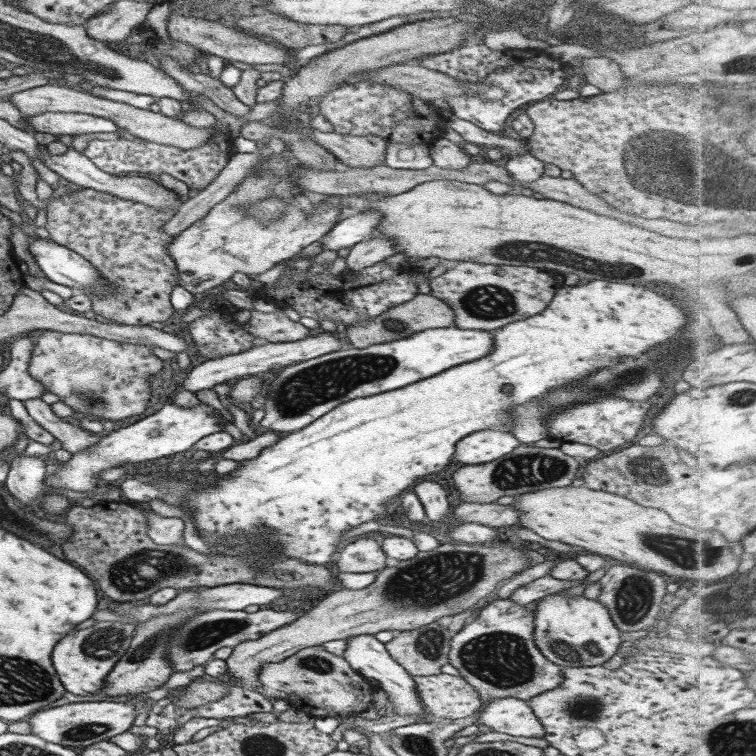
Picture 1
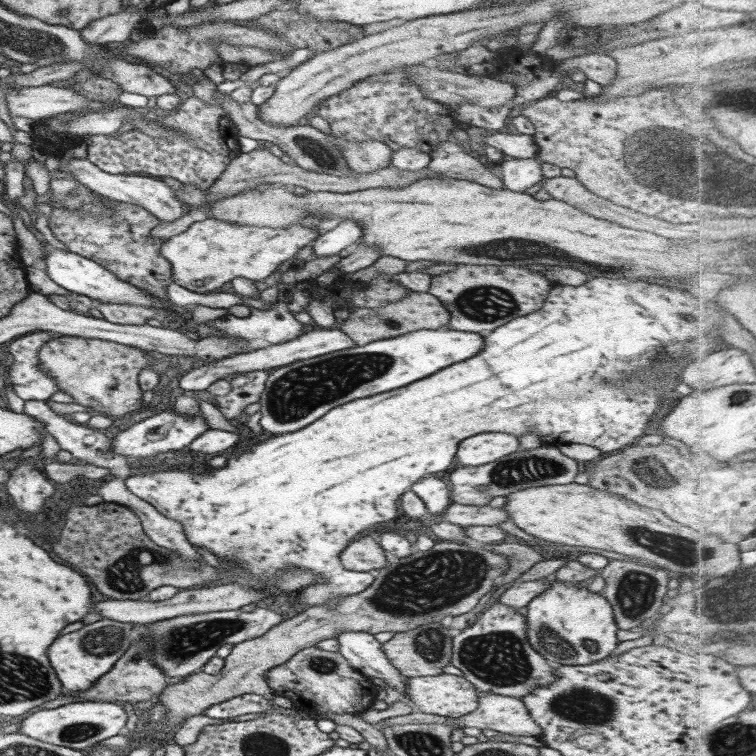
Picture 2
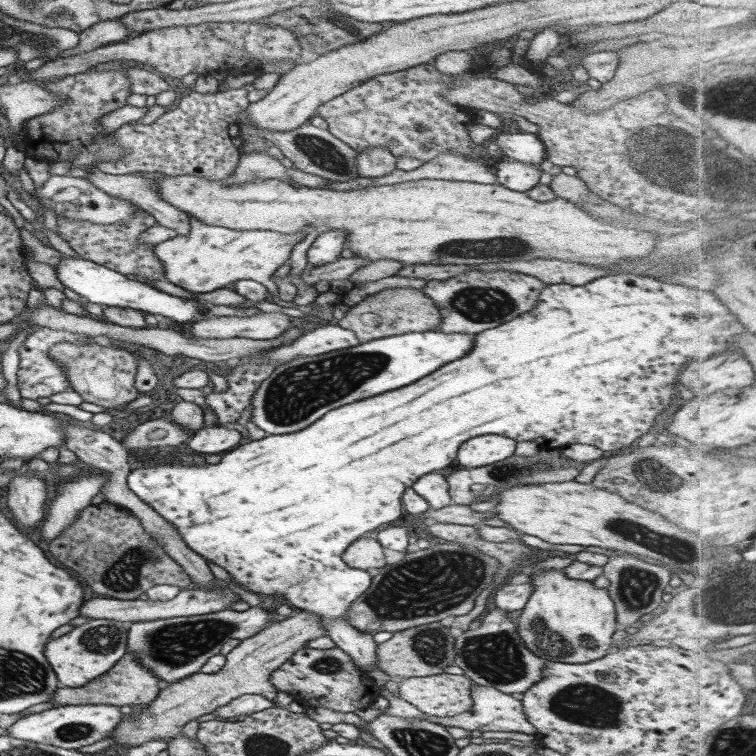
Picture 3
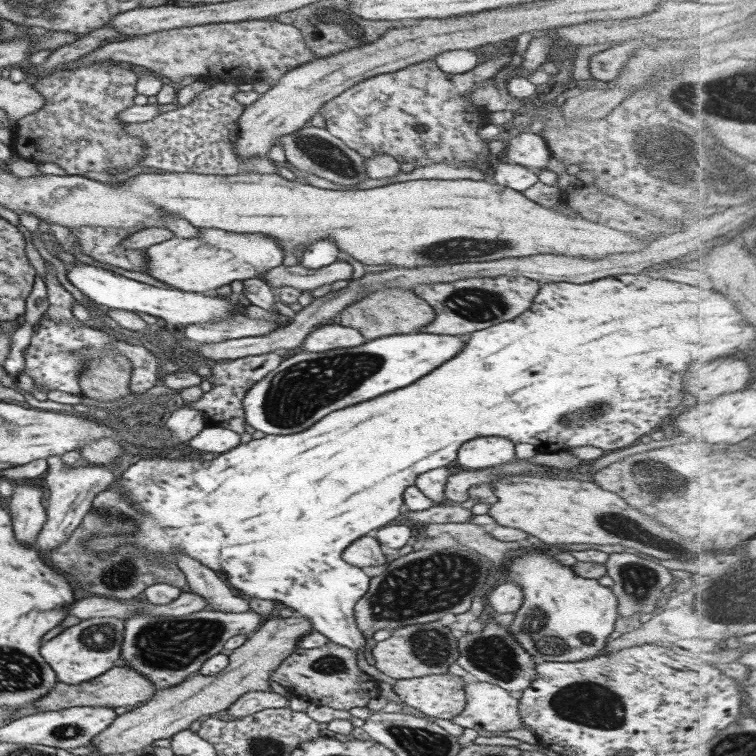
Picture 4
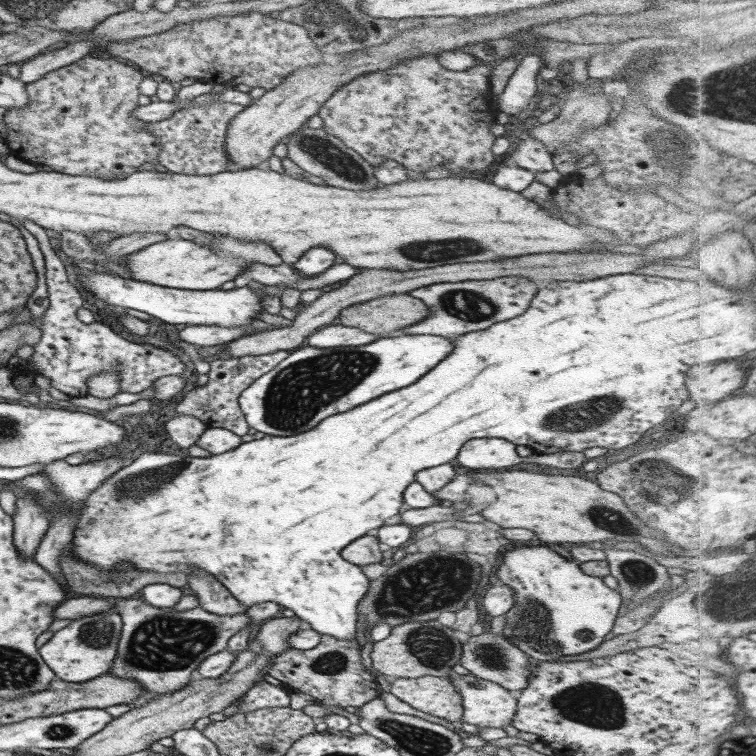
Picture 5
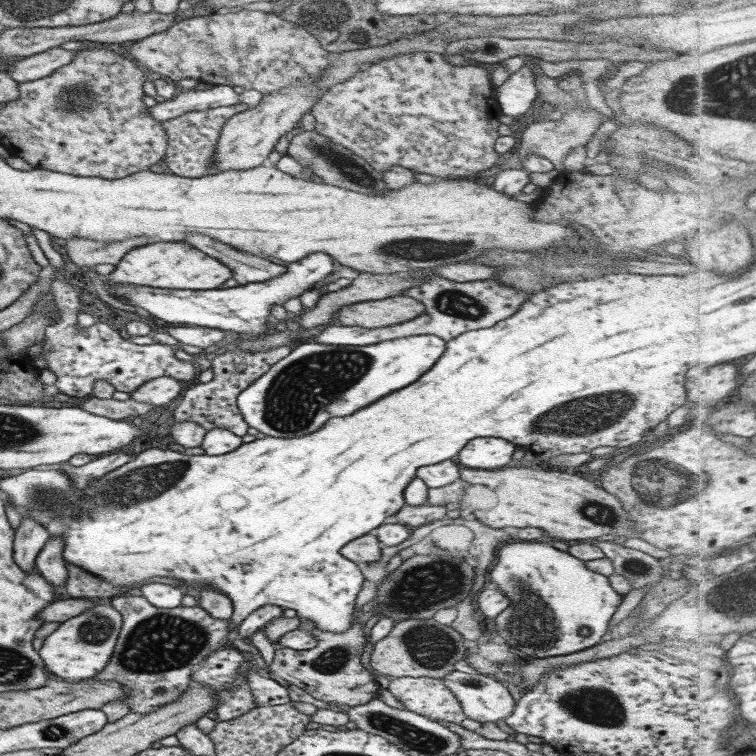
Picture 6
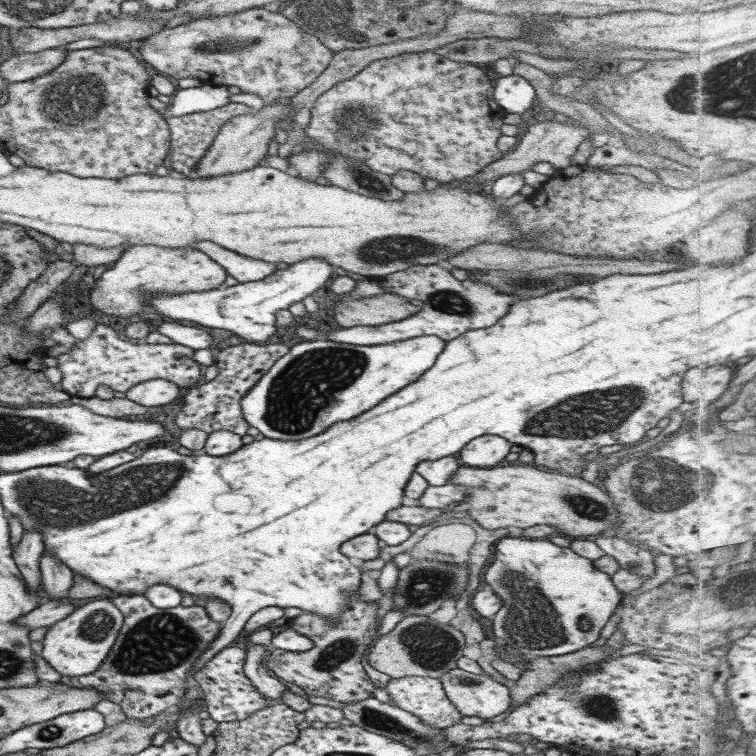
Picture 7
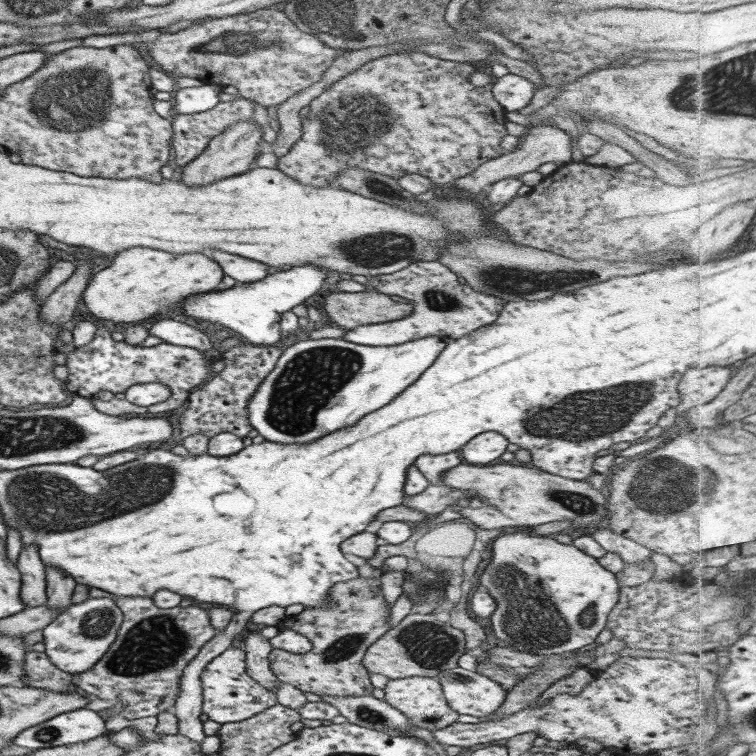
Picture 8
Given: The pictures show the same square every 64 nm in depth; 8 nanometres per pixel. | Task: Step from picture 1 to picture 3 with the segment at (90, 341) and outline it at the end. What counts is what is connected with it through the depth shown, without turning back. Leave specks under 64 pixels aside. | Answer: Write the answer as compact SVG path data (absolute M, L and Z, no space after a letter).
M63 341L51 345L47 356L59 364L65 372L69 389L77 392L83 402L91 402L103 408L119 409L137 398L137 389L133 386L137 360L133 353L117 345L107 346L97 343L69 343Z

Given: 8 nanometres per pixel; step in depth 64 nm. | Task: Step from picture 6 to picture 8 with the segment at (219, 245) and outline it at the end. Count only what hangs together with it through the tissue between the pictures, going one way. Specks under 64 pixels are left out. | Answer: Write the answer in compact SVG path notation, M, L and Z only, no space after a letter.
M211 249L210 257L221 267L225 276L243 284L257 282L265 278L272 268L250 258Z

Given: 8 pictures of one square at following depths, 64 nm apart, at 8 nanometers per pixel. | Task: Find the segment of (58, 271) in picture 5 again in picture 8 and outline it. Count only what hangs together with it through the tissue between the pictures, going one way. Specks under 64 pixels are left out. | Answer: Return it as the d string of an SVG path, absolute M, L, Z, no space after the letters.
M97 327L89 343L65 355L67 377L64 384L73 395L90 398L101 389L117 394L125 392L134 384L161 383L169 389L169 396L167 400L148 407L147 411L150 416L160 416L168 410L175 410L186 404L191 389L207 382L211 376L210 365L201 350L163 341L154 346L140 347L129 345L125 341L115 341L111 339L110 334L104 327Z

